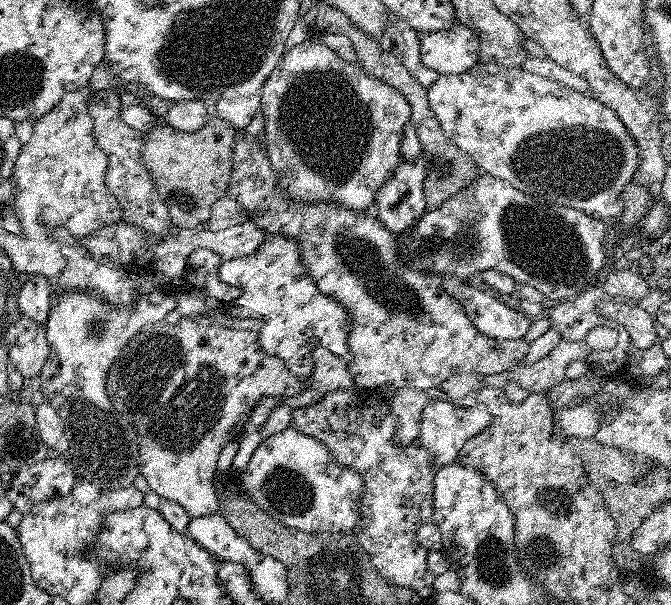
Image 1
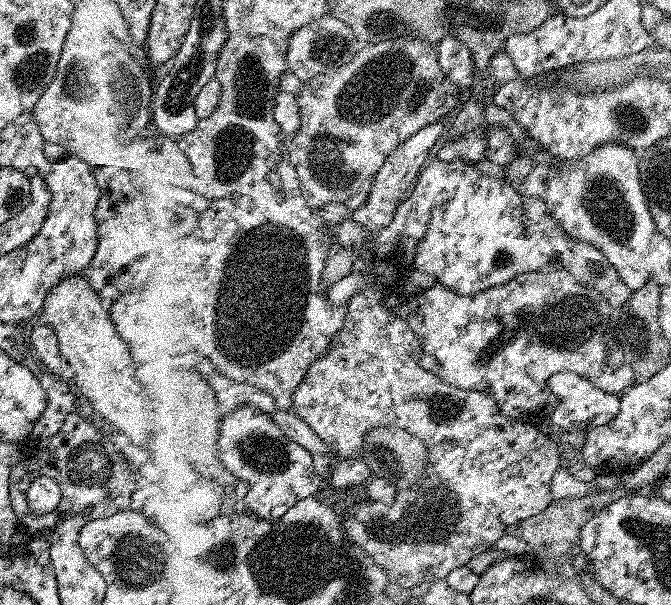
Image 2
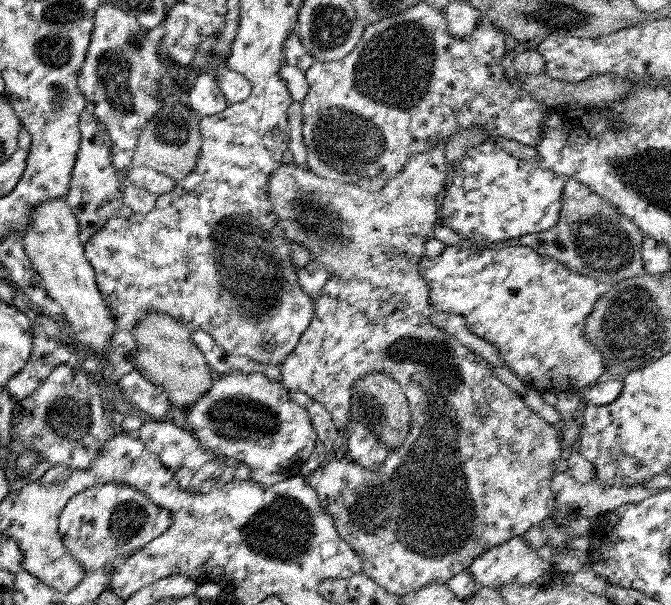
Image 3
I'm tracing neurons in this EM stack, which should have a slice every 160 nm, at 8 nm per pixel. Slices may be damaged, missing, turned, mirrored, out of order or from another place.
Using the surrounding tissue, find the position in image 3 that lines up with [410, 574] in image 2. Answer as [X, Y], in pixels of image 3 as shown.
[403, 582]

